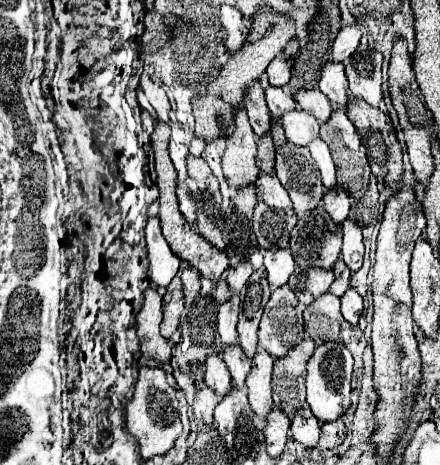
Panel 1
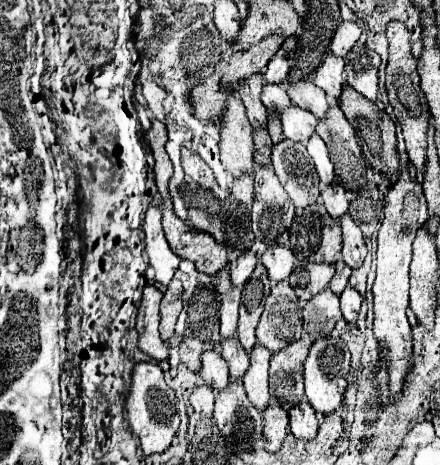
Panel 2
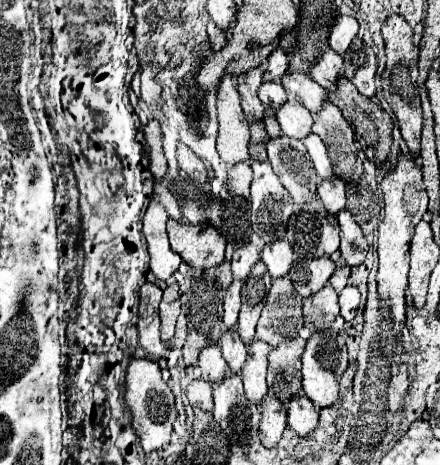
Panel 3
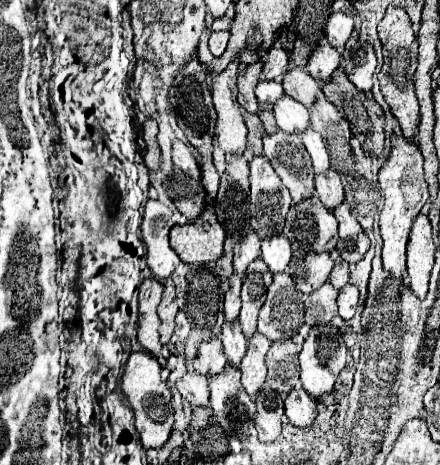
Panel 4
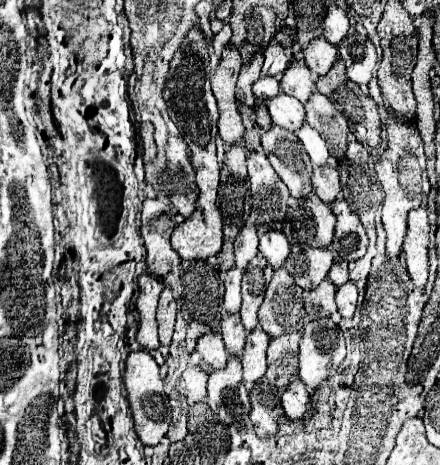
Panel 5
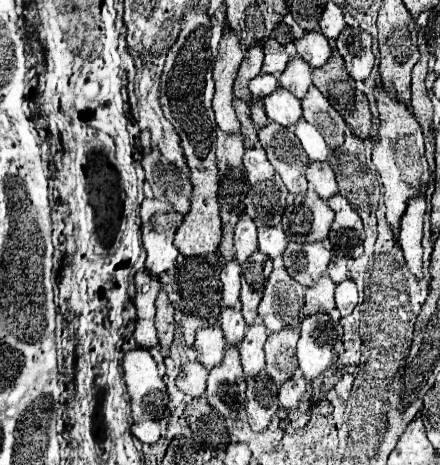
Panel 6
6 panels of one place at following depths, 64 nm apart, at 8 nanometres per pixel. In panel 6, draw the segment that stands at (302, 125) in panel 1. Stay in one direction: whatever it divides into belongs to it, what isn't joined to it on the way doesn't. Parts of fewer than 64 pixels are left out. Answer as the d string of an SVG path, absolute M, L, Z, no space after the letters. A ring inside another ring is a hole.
M278 88L270 96L266 96L264 98L264 108L266 108L268 118L272 122L278 122L284 128L294 126L302 118L300 100L284 88Z

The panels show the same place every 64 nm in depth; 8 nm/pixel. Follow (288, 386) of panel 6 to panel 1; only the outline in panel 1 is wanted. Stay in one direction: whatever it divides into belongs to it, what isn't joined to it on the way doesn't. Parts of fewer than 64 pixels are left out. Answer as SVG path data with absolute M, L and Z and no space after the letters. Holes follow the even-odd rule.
M304 406L304 410L296 412L296 416L292 418L292 438L300 444L304 444L306 448L314 448L320 440L320 424L318 420L312 416L312 410L308 406Z

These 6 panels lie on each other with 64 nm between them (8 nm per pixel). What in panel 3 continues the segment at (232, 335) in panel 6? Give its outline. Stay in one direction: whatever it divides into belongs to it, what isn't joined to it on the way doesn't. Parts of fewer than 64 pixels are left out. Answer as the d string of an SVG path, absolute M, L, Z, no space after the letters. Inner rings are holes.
M224 332L222 338L220 338L220 348L222 348L222 356L224 360L228 362L230 366L230 372L232 374L240 374L244 362L246 362L246 346L244 342L240 340L238 332Z

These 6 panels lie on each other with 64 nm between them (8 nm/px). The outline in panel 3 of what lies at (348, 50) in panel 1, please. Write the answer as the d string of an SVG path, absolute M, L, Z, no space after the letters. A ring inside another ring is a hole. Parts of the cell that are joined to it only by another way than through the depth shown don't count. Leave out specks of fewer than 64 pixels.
M338 16L330 32L330 48L338 54L346 52L358 34L358 22L350 16Z

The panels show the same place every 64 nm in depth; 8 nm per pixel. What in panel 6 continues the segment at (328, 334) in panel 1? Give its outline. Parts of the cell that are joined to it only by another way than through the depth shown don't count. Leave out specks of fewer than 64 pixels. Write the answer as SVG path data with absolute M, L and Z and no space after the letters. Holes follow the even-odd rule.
M322 276L322 280L316 282L316 286L306 288L304 296L304 312L306 314L330 314L334 306L334 282L328 276Z

